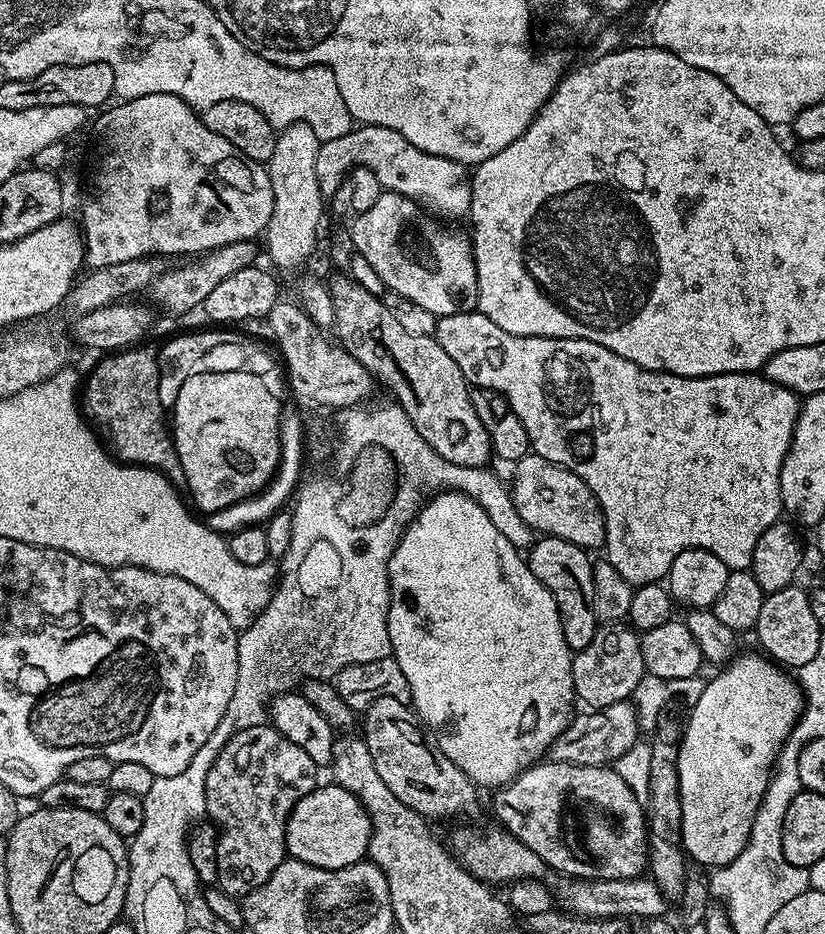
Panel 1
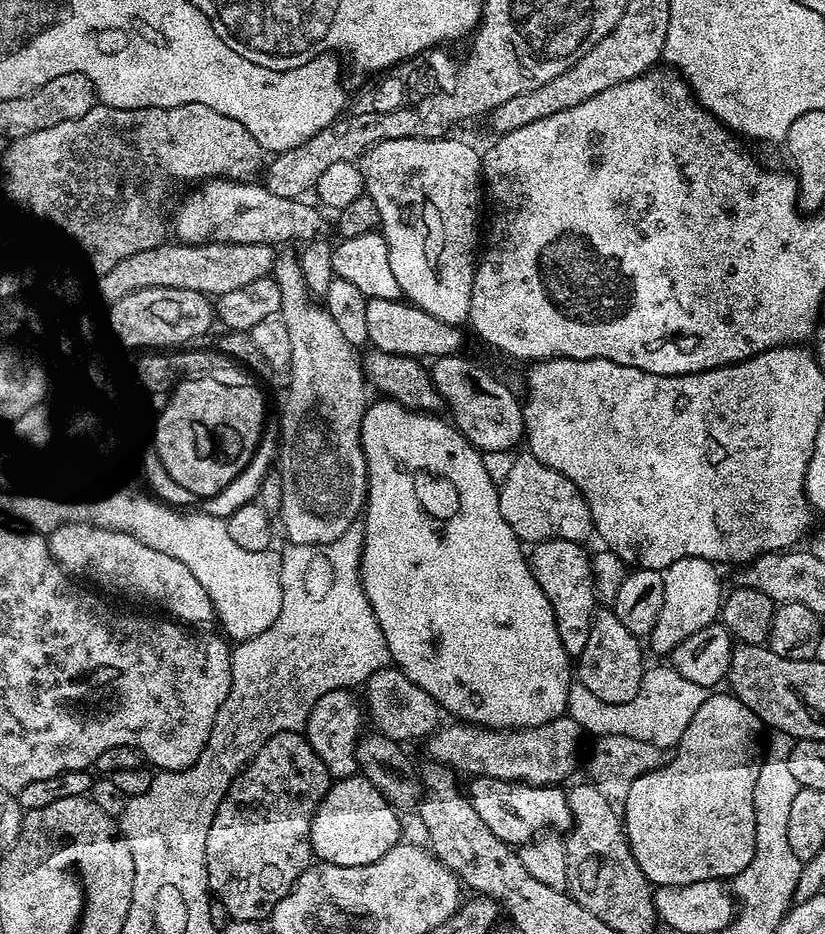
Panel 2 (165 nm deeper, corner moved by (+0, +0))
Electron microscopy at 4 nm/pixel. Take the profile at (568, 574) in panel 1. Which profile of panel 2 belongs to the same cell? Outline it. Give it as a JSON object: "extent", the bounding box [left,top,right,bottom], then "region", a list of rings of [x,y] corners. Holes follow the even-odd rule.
{"extent":[530,540,598,658],"region":[[[541,540],[530,552],[530,567],[538,586],[542,586],[542,594],[550,602],[554,610],[554,622],[558,626],[558,638],[562,638],[562,646],[568,651],[569,657],[575,658],[582,654],[586,642],[590,638],[592,617],[598,608],[594,582],[592,581],[592,561],[589,553],[584,553],[583,543],[575,544],[569,540]]]}

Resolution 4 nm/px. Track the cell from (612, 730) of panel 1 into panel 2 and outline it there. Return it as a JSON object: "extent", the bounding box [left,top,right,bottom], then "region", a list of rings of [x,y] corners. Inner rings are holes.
{"extent":[426,714,582,786],"region":[[[566,714],[537,728],[482,728],[479,724],[448,723],[427,737],[426,744],[435,763],[445,764],[457,774],[472,772],[468,774],[473,777],[560,786],[576,768],[582,733],[578,722]]]}

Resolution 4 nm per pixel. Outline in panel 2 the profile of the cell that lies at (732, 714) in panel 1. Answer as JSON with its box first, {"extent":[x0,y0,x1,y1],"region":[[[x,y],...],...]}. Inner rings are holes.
{"extent":[622,692,762,888],"region":[[[719,692],[708,695],[688,718],[686,730],[670,759],[639,777],[626,797],[622,815],[624,833],[642,874],[656,888],[690,886],[690,882],[703,880],[724,882],[746,869],[754,858],[754,782],[758,782],[762,759],[762,725],[737,696]]]}

